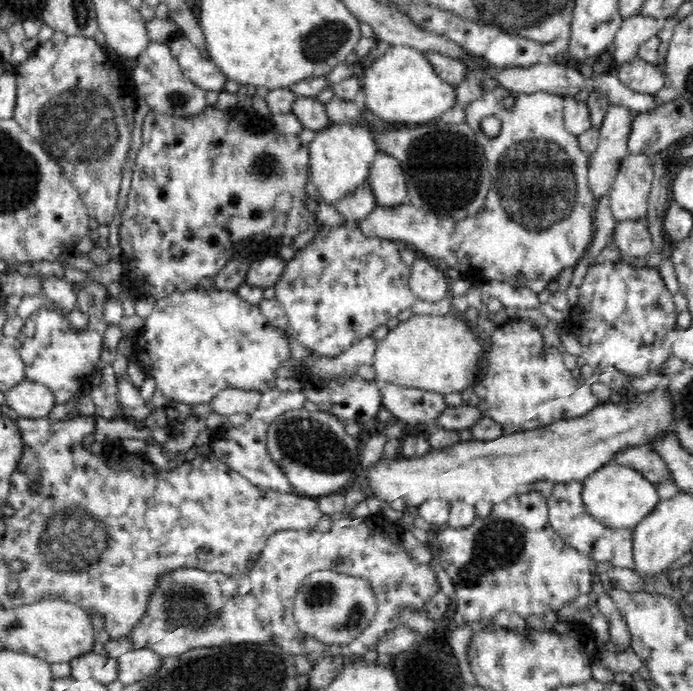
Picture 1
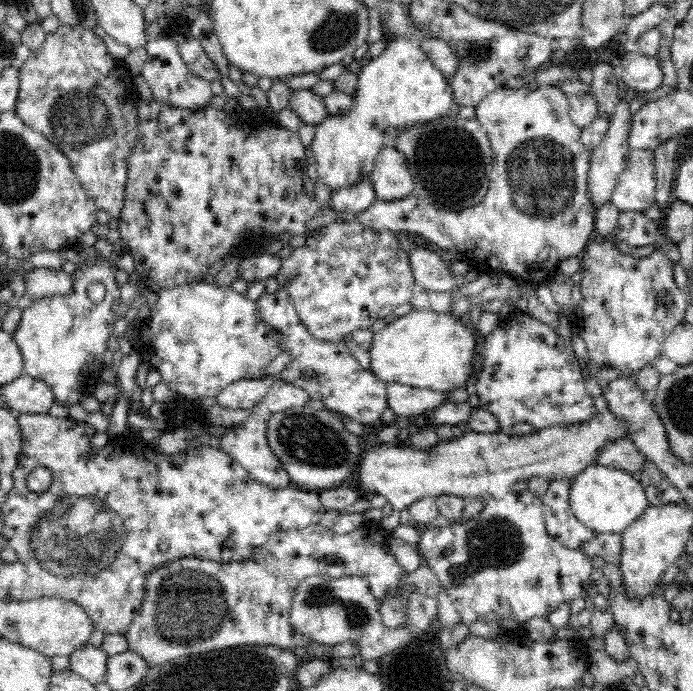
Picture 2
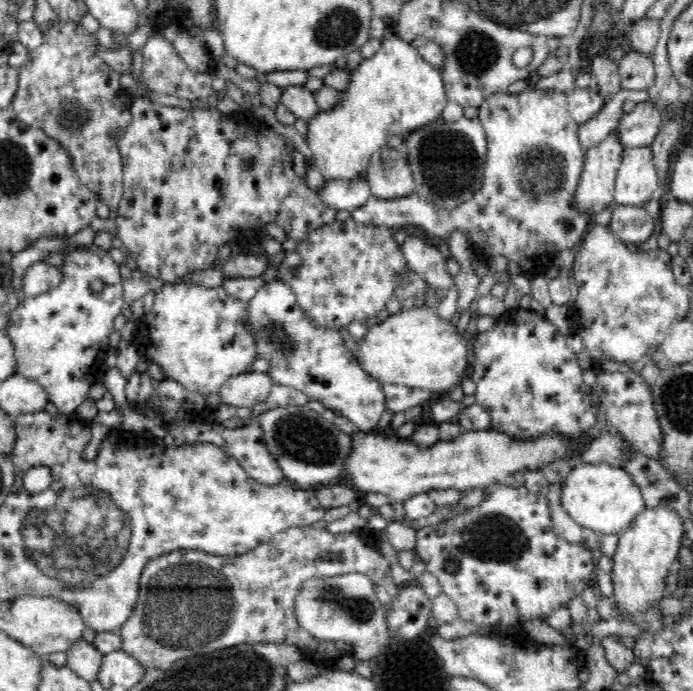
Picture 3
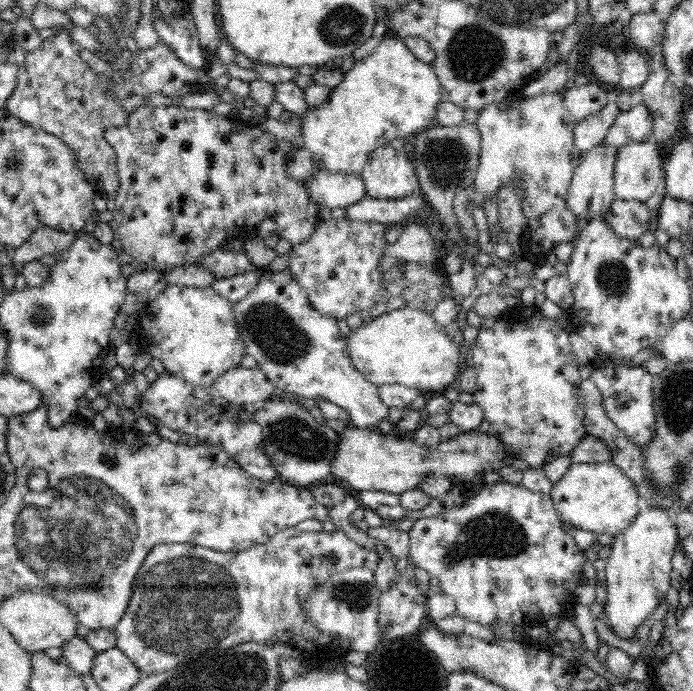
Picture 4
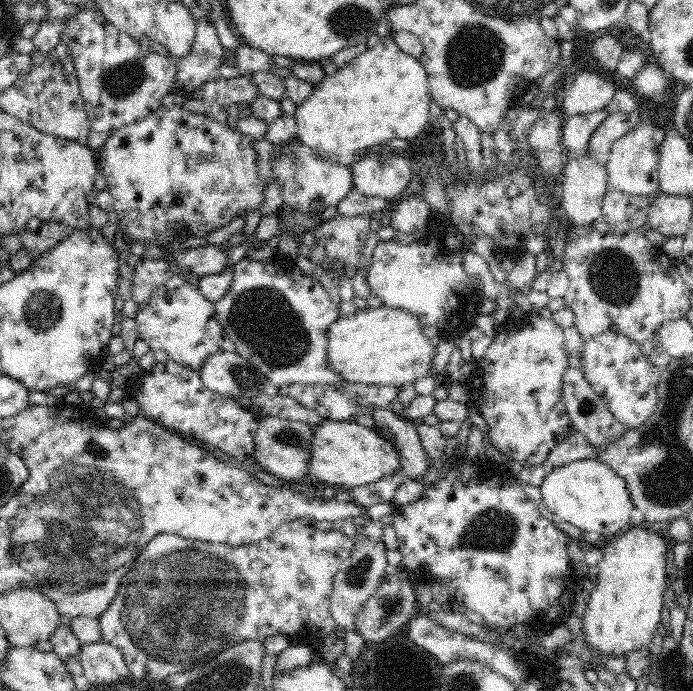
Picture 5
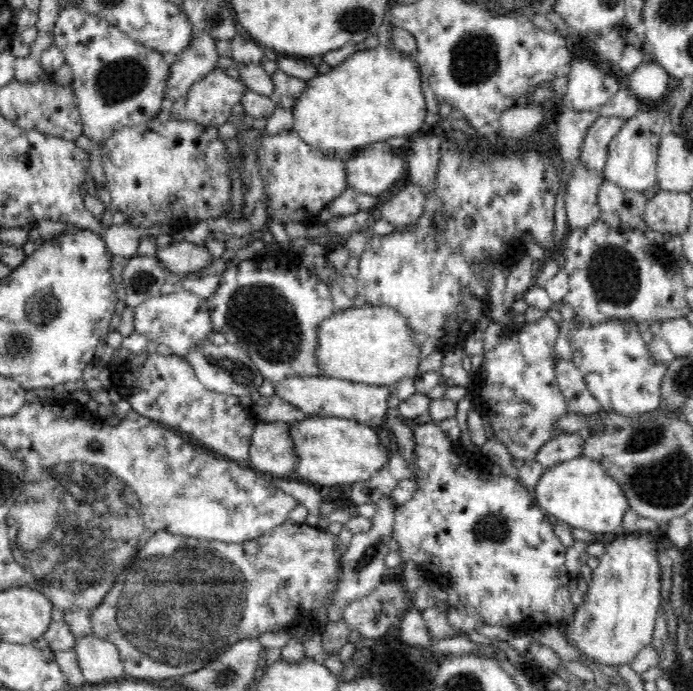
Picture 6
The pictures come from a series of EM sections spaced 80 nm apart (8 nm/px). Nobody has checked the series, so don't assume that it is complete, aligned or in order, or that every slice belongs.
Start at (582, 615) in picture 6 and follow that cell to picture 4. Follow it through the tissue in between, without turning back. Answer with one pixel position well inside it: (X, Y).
(638, 582)

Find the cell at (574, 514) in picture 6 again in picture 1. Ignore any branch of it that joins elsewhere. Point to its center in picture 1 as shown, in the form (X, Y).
(617, 496)

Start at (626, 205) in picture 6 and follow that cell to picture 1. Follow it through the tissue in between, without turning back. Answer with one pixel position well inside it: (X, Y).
(634, 239)

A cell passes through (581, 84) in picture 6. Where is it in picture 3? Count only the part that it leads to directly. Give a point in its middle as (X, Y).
(584, 104)

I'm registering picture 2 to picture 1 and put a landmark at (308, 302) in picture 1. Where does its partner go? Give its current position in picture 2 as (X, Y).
(314, 299)

